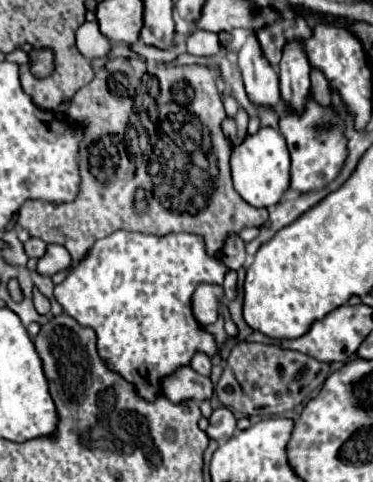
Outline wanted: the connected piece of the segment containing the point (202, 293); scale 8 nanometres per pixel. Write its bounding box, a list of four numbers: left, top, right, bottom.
[191,285,223,325]

